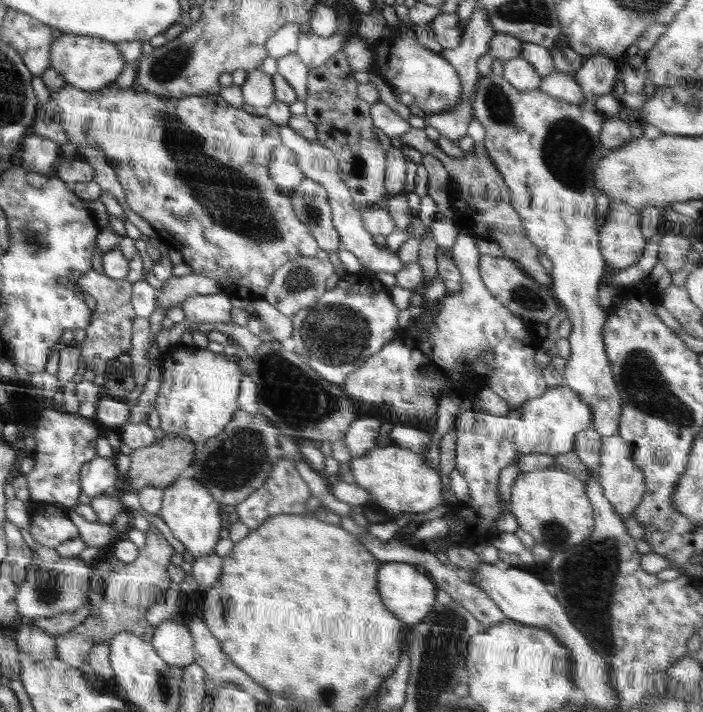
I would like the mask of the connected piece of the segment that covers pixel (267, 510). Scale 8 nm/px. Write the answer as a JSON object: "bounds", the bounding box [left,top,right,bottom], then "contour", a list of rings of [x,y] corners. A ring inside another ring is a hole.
{"bounds":[235,459,311,529],"contour":[[[280,459],[273,464],[267,481],[250,494],[246,500],[235,506],[239,516],[239,523],[246,524],[250,529],[258,528],[266,519],[281,514],[304,515],[309,513],[305,507],[306,501],[311,498],[310,488],[299,475],[297,463],[290,459]]]}

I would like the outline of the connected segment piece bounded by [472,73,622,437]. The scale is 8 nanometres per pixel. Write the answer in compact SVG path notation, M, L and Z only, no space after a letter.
M488 73L487 75L481 75L476 83L475 93L473 94L473 118L479 120L482 126L485 128L485 149L490 159L495 164L496 170L500 173L500 176L505 180L506 186L510 193L510 200L512 208L520 215L522 226L527 230L528 238L539 248L539 252L546 254L553 264L551 270L551 279L553 282L550 284L552 294L556 300L560 303L560 307L563 307L567 312L567 318L571 322L572 330L568 336L570 356L567 358L566 370L564 371L564 381L571 390L574 390L578 394L580 400L586 401L590 405L592 411L592 423L591 428L595 430L601 437L615 436L620 432L620 418L622 412L622 402L620 396L617 393L616 382L613 380L612 370L610 370L610 364L608 357L606 357L605 344L603 339L603 326L606 322L608 312L604 311L599 303L599 286L602 281L602 273L604 272L607 262L604 260L600 250L599 243L599 224L596 222L596 199L595 195L597 190L595 189L594 180L594 167L596 163L602 159L602 156L606 156L610 151L602 144L600 140L600 133L604 121L604 115L598 112L595 108L588 106L580 106L579 104L572 104L566 102L560 98L554 98L549 94L546 94L539 88L530 91L521 91L514 88L502 75L494 73Z

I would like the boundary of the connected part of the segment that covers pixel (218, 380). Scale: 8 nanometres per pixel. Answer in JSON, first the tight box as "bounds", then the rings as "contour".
{"bounds":[156,345,243,444],"contour":[[[193,345],[188,346],[188,354],[181,346],[173,346],[167,352],[160,362],[162,377],[156,398],[159,430],[164,434],[186,437],[194,444],[221,435],[239,409],[237,399],[243,375],[236,359],[224,353],[214,354],[207,348],[194,350]]]}

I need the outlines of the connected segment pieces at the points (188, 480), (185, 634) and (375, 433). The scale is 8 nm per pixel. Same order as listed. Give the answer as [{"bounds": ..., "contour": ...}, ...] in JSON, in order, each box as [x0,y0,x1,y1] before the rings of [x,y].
[{"bounds":[158,474,225,559],"contour":[[[190,474],[180,476],[162,490],[163,500],[158,515],[166,522],[174,538],[180,540],[195,559],[214,553],[214,547],[220,540],[220,530],[225,524],[220,517],[219,503],[210,496],[210,492]]]},{"bounds":[151,621,194,668],"contour":[[[186,621],[161,622],[155,626],[151,646],[170,666],[184,668],[194,663],[194,640]]]},{"bounds":[342,418,382,459],"contour":[[[378,418],[355,419],[349,426],[342,441],[348,445],[352,459],[364,456],[376,447],[382,422]]]}]

